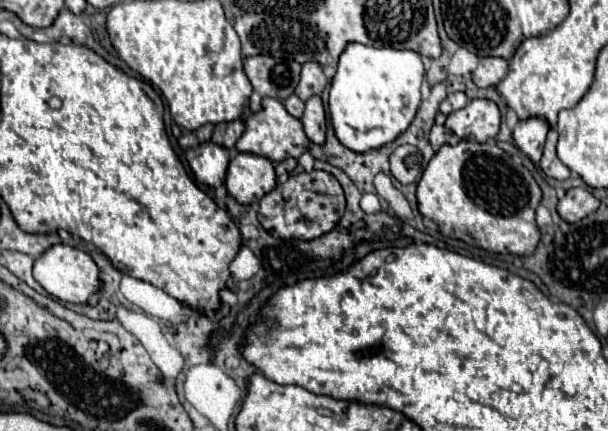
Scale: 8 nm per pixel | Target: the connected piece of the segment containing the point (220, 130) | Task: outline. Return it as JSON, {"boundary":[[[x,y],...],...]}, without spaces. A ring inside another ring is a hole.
{"boundary":[[[233,120],[233,122],[221,122],[215,126],[213,130],[213,142],[227,148],[227,150],[233,150],[235,148],[235,142],[239,140],[239,136],[243,134],[245,126],[241,120]]]}

